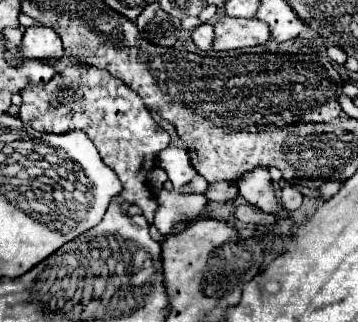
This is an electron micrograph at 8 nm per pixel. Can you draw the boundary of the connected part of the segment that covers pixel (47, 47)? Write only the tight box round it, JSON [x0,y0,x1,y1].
[20,27,64,59]

